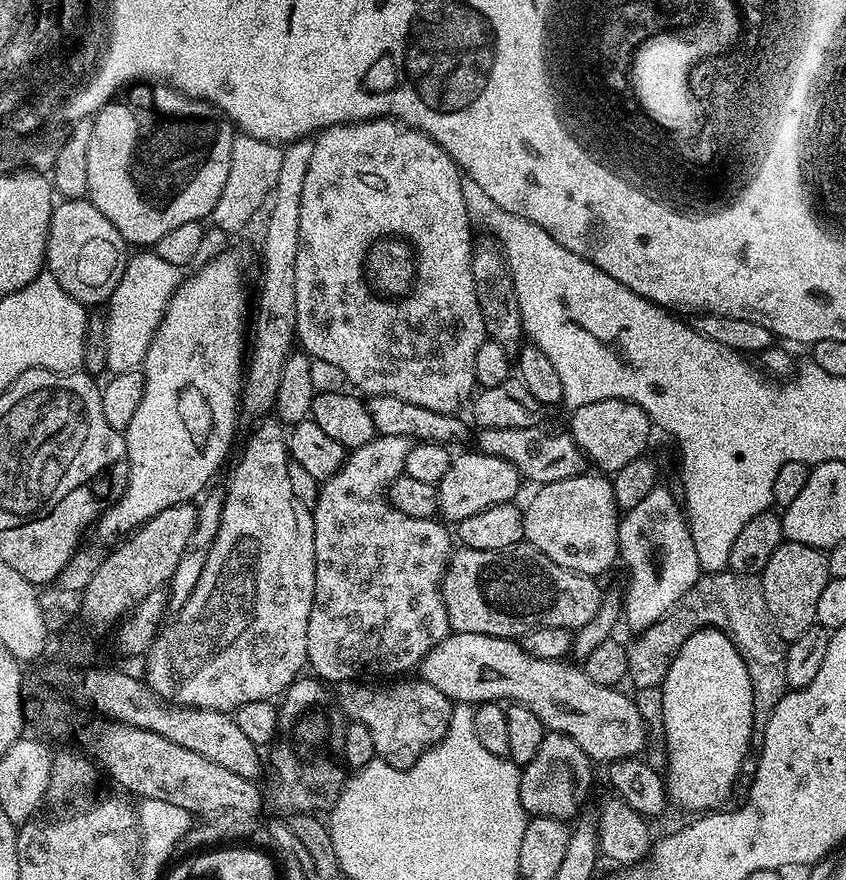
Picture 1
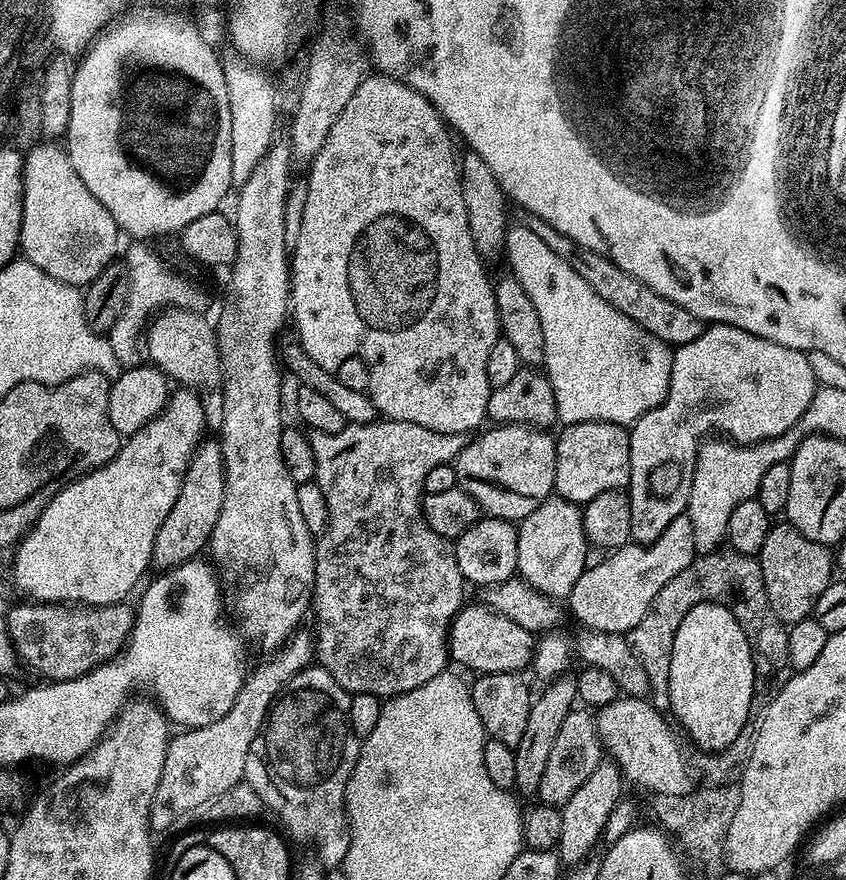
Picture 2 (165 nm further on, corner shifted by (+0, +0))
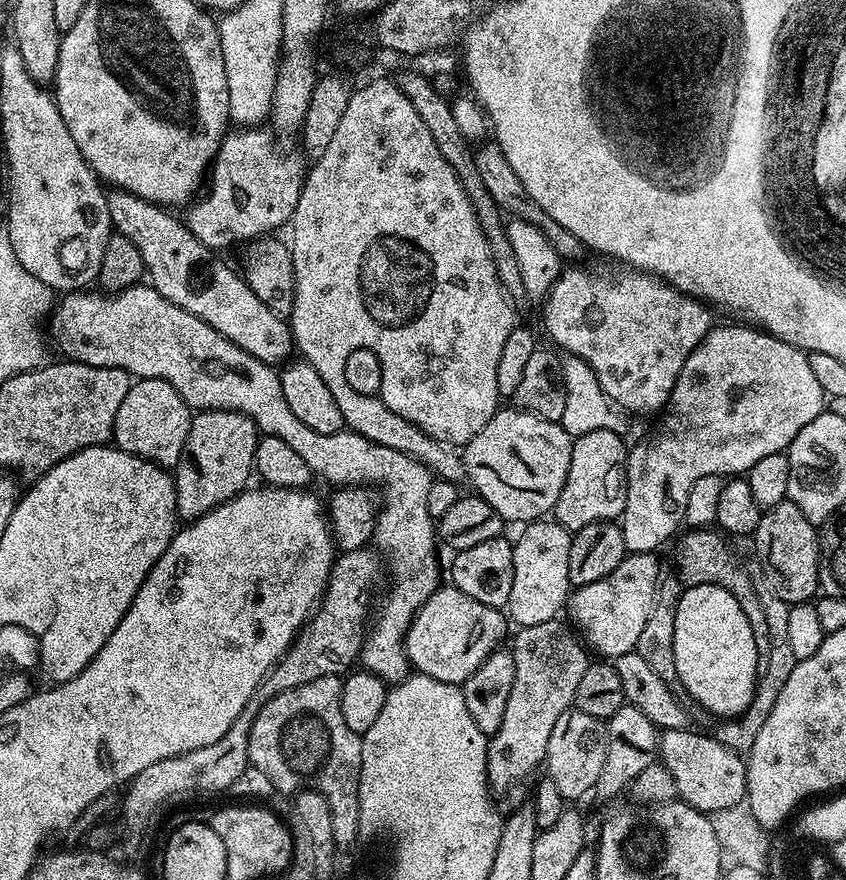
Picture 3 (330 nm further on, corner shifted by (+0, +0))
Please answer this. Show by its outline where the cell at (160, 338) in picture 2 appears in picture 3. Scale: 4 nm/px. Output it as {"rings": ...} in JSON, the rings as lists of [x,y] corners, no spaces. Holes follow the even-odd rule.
{"rings":[[[141,282],[127,288],[121,292],[113,292],[105,294],[103,291],[95,290],[77,290],[59,297],[58,303],[54,308],[54,320],[56,316],[56,344],[65,352],[69,361],[78,364],[89,364],[90,366],[102,366],[103,368],[121,368],[126,370],[128,375],[133,378],[141,380],[161,380],[162,382],[170,382],[170,386],[174,386],[174,390],[178,390],[178,394],[187,402],[188,407],[193,410],[207,410],[209,408],[221,408],[222,410],[230,410],[231,412],[241,412],[246,414],[255,422],[257,429],[263,435],[273,436],[274,438],[282,438],[282,442],[287,442],[298,455],[306,462],[306,466],[310,466],[310,470],[317,477],[320,476],[324,480],[329,480],[332,486],[367,486],[369,489],[377,490],[380,488],[379,495],[382,497],[382,507],[379,509],[376,517],[376,531],[374,533],[374,544],[378,549],[381,557],[387,558],[386,572],[392,575],[392,589],[384,596],[384,601],[380,604],[380,609],[375,609],[374,623],[367,629],[364,645],[360,651],[360,659],[358,661],[359,667],[366,672],[372,672],[378,678],[382,678],[384,683],[391,686],[393,684],[401,684],[403,680],[410,675],[410,665],[408,662],[408,654],[405,648],[405,640],[408,634],[408,628],[412,625],[412,620],[415,619],[420,607],[429,600],[436,589],[441,587],[442,580],[440,580],[440,560],[436,557],[436,544],[438,545],[438,528],[434,523],[434,517],[430,514],[430,510],[426,510],[426,497],[430,490],[434,479],[434,473],[413,457],[407,456],[405,453],[400,453],[398,450],[391,449],[387,446],[375,444],[368,441],[362,434],[354,433],[349,430],[342,432],[335,432],[334,434],[318,434],[318,430],[310,430],[310,426],[305,426],[298,417],[290,411],[290,406],[286,406],[286,397],[282,394],[282,382],[280,381],[280,372],[275,367],[266,362],[262,362],[258,358],[254,358],[250,354],[246,354],[246,350],[242,350],[238,346],[234,346],[234,342],[230,342],[222,334],[218,334],[218,330],[214,330],[214,326],[210,326],[206,322],[202,322],[202,318],[198,318],[194,314],[190,314],[186,310],[182,310],[178,306],[174,306],[174,302],[170,302],[166,298],[162,298],[162,294],[158,294],[158,290],[149,286],[147,283]]]}

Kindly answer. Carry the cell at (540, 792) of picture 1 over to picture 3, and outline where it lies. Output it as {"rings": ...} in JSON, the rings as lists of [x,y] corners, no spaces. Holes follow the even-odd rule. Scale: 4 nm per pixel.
{"rings":[[[574,706],[567,708],[554,722],[554,730],[550,734],[550,742],[546,746],[544,764],[548,772],[546,779],[554,782],[558,794],[566,802],[576,802],[584,795],[591,793],[598,782],[598,774],[602,774],[602,766],[606,763],[606,742],[608,741],[608,725],[605,721],[594,718],[590,714],[582,714]]]}

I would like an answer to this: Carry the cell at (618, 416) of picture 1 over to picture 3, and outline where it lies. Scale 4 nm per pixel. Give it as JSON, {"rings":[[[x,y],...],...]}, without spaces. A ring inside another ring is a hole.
{"rings":[[[599,428],[572,441],[570,470],[566,474],[566,486],[558,494],[554,519],[573,534],[600,520],[619,521],[624,515],[629,445],[624,444],[618,433],[616,428]]]}

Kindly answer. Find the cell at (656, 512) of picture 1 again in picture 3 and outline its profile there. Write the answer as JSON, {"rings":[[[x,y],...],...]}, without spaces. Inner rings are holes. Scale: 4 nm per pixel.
{"rings":[[[740,322],[732,323],[736,324],[724,324],[721,328],[720,325],[713,326],[709,330],[706,338],[692,351],[690,358],[686,358],[686,366],[682,366],[682,374],[678,374],[678,382],[674,382],[674,390],[659,417],[659,419],[661,418],[660,425],[653,430],[652,436],[638,441],[636,445],[633,443],[629,447],[628,465],[626,466],[628,489],[626,490],[626,506],[622,517],[624,541],[629,553],[655,553],[656,548],[662,547],[668,539],[671,541],[681,531],[686,514],[686,498],[690,498],[692,487],[694,482],[698,482],[698,478],[706,478],[707,476],[736,478],[741,474],[746,474],[752,469],[754,462],[766,458],[769,454],[778,454],[787,450],[792,444],[792,439],[798,434],[798,430],[802,430],[802,426],[806,426],[806,422],[814,422],[814,418],[818,418],[818,414],[825,411],[826,397],[824,391],[822,386],[818,386],[818,382],[810,370],[808,353],[804,349],[795,348],[790,342],[782,342],[777,336],[771,336],[769,332],[765,332],[759,327],[745,326]]]}

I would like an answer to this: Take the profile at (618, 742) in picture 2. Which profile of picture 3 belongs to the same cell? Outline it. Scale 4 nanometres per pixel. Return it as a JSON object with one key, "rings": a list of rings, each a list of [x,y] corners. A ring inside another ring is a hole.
{"rings":[[[679,728],[659,733],[658,760],[674,776],[677,797],[705,814],[718,814],[741,803],[748,790],[748,766],[745,757],[722,746],[715,735],[703,736],[700,732],[692,731]]]}

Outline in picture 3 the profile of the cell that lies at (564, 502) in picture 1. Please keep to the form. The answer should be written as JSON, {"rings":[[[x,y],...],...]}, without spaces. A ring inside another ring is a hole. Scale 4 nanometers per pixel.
{"rings":[[[541,518],[525,523],[520,537],[515,537],[514,586],[510,586],[507,615],[513,625],[525,628],[538,626],[538,622],[550,622],[565,611],[569,595],[573,591],[570,582],[570,546],[573,533],[554,518]]]}

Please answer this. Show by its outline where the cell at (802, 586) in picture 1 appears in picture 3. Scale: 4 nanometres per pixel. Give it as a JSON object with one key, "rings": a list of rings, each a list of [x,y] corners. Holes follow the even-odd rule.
{"rings":[[[783,500],[778,502],[778,506],[761,511],[760,521],[754,533],[755,540],[756,556],[760,559],[761,570],[764,571],[763,583],[772,588],[774,594],[782,598],[782,602],[789,606],[806,604],[820,592],[820,534],[817,525],[812,524],[810,518],[806,518],[806,514],[802,514],[802,510],[798,510],[792,500]]]}

